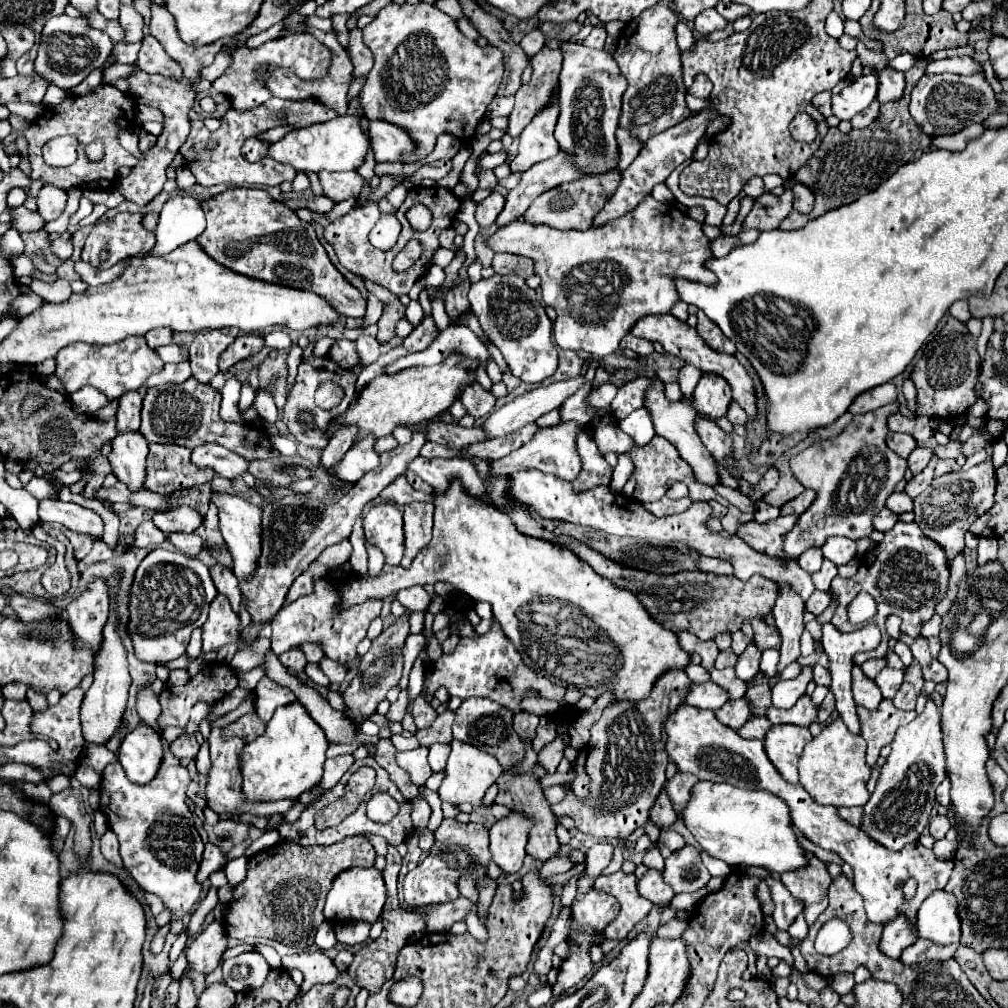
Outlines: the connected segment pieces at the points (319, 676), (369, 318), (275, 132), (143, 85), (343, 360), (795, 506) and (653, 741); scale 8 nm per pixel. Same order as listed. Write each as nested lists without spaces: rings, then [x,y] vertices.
[[[307,663],[305,667],[305,673],[317,685],[321,686],[330,685],[328,677],[320,669],[319,664]]]
[[[369,293],[369,301],[367,301],[367,315],[365,315],[365,319],[363,319],[361,329],[369,327],[369,325],[375,325],[375,323],[379,321],[381,313],[383,313],[383,303],[381,303],[377,297],[373,297],[373,295]]]
[[[283,125],[283,127],[275,127],[275,129],[271,129],[271,131],[267,131],[267,133],[261,133],[261,135],[257,135],[257,139],[259,141],[267,141],[267,143],[275,143],[275,141],[279,141],[283,135],[287,135],[289,131],[293,131],[295,127],[291,127],[291,125]]]
[[[140,69],[127,78],[127,84],[130,94],[136,100],[143,97],[143,99],[141,98],[143,104],[159,109],[163,113],[163,117],[165,117],[163,119],[163,129],[157,143],[155,143],[155,147],[149,149],[147,153],[143,153],[141,161],[137,161],[137,165],[133,167],[129,177],[121,179],[117,183],[117,187],[115,187],[125,199],[129,199],[129,201],[133,201],[137,205],[147,205],[163,189],[163,183],[167,181],[167,177],[165,177],[167,165],[173,161],[179,147],[185,143],[185,139],[189,135],[189,117],[187,117],[187,113],[195,103],[197,91],[193,87],[195,83],[187,81],[185,77],[171,79],[171,77],[163,77],[163,75],[147,75]]]
[[[339,339],[333,349],[329,351],[329,357],[339,365],[339,367],[345,367],[345,369],[351,369],[355,365],[361,365],[361,357],[357,353],[357,347],[353,341],[347,341],[347,339]]]
[[[805,489],[799,497],[791,499],[789,503],[785,503],[781,507],[781,515],[801,515],[807,511],[807,507],[815,501],[815,491],[813,489]]]
[[[667,669],[667,673],[655,681],[655,689],[651,689],[647,701],[617,701],[615,705],[609,705],[601,719],[591,727],[591,741],[587,745],[589,753],[585,761],[585,773],[591,779],[587,801],[577,799],[571,783],[567,783],[565,799],[557,805],[551,805],[553,813],[557,817],[571,817],[581,833],[597,839],[625,839],[637,827],[645,825],[649,809],[667,781],[665,767],[669,757],[663,741],[663,723],[667,713],[671,713],[671,695],[677,693],[677,705],[681,705],[687,685],[691,685],[691,681],[683,669]]]

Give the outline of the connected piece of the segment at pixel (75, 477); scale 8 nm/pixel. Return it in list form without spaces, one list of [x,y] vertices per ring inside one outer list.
[[[59,469],[59,471],[55,471],[55,475],[53,475],[53,477],[55,477],[55,481],[57,481],[59,485],[67,485],[67,487],[69,487],[69,485],[73,485],[73,483],[77,483],[77,481],[81,479],[81,473],[79,473],[79,471],[63,473],[63,471]]]

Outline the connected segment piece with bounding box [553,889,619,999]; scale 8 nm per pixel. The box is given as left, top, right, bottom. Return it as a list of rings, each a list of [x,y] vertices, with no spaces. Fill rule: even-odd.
[[[591,889],[589,893],[577,893],[575,901],[571,903],[571,911],[573,911],[573,923],[571,923],[571,931],[569,931],[569,935],[565,939],[567,945],[569,945],[569,953],[567,953],[565,961],[561,963],[559,975],[557,975],[557,983],[553,985],[553,997],[555,999],[563,997],[587,973],[591,973],[593,961],[589,959],[589,949],[593,945],[601,945],[603,943],[603,929],[607,927],[607,923],[611,923],[619,915],[619,901],[615,901],[615,897],[611,897],[607,893],[599,893],[599,891]]]

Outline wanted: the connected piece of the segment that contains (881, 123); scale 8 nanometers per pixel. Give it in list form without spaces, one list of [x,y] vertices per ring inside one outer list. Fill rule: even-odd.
[[[957,48],[940,50],[928,58],[919,57],[917,63],[907,71],[907,87],[899,101],[883,103],[879,109],[879,117],[865,129],[853,129],[849,133],[841,133],[837,127],[831,127],[821,141],[815,155],[803,165],[793,177],[797,183],[805,185],[815,193],[815,207],[809,213],[811,219],[817,219],[819,215],[849,205],[859,195],[865,195],[869,191],[875,191],[883,181],[887,181],[901,165],[909,163],[913,159],[913,153],[917,149],[927,151],[931,149],[931,137],[923,135],[921,129],[915,125],[915,121],[909,115],[909,102],[911,89],[917,85],[917,81],[925,75],[925,67],[929,61],[941,60],[958,55]]]

